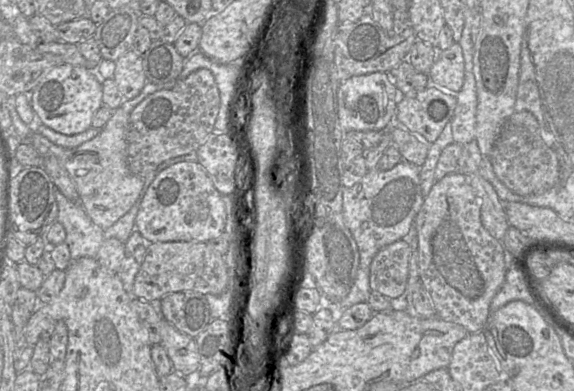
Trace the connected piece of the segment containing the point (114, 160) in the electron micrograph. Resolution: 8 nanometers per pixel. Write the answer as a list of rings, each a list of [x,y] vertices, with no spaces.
[[[120,107],[113,111],[107,124],[90,141],[72,149],[55,145],[39,133],[28,140],[40,155],[55,156],[75,184],[79,203],[94,224],[107,229],[123,217],[140,199],[144,190],[143,179],[134,175],[127,163],[127,132],[129,115]]]

